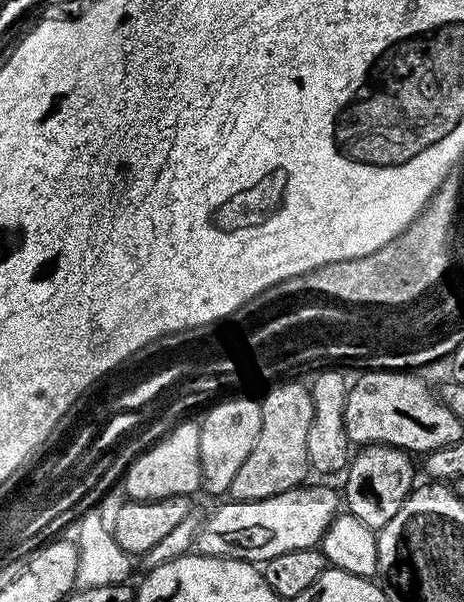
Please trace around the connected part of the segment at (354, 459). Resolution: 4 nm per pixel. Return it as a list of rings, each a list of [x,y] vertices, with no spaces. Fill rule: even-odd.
[[[369,443],[367,446],[361,446],[356,452],[351,456],[346,474],[343,476],[345,479],[342,503],[347,514],[358,517],[362,525],[379,533],[386,525],[390,525],[394,513],[402,509],[408,496],[412,494],[417,482],[415,479],[418,467],[417,464],[416,467],[412,464],[414,459],[411,454],[390,444]]]

